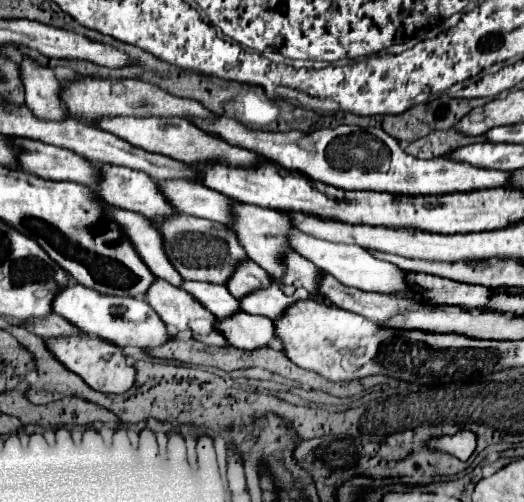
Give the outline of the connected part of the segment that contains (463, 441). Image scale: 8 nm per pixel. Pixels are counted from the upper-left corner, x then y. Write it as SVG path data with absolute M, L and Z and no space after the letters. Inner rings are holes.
M462 430L458 434L454 434L454 436L434 438L434 440L430 440L430 446L436 448L436 450L442 450L442 452L448 452L448 454L456 456L458 460L466 462L472 456L474 448L476 448L476 436L472 432Z

